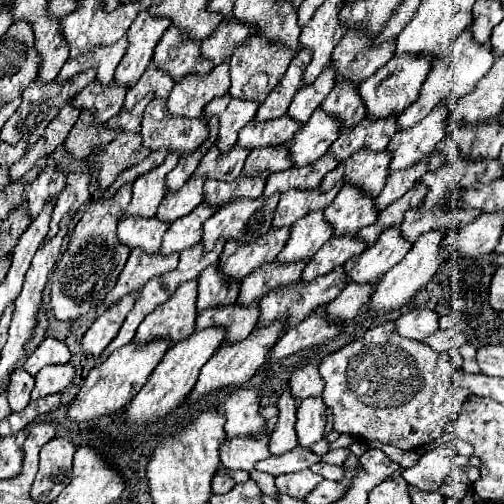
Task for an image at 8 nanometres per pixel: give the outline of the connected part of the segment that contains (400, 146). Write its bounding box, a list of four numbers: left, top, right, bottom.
[389,102,449,170]

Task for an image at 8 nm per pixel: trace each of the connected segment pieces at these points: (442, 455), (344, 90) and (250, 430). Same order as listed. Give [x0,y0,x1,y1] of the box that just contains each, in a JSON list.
[[401,440,457,492],[321,86,365,130],[225,386,265,436]]

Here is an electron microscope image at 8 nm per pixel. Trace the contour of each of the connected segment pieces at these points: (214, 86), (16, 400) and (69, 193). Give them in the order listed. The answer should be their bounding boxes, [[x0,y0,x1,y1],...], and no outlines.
[[167,62,229,118],[7,366,33,412],[47,172,91,240]]

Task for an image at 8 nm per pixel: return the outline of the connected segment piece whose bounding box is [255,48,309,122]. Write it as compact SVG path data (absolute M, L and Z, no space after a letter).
M301 50L297 54L297 58L291 60L285 76L281 78L281 82L269 92L269 96L265 98L265 102L261 104L261 108L257 110L257 116L255 120L273 120L273 118L279 118L287 112L289 108L289 102L293 100L301 80L303 80L303 72L309 64L309 50Z

